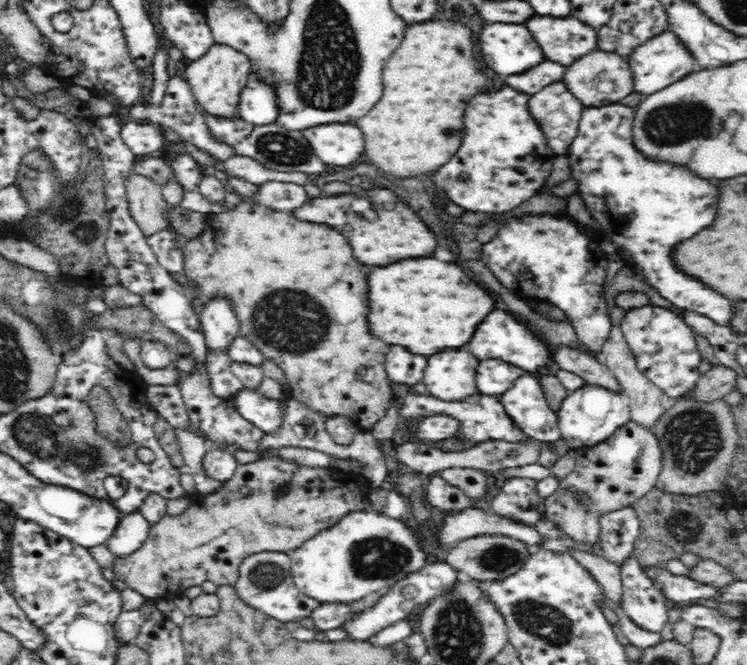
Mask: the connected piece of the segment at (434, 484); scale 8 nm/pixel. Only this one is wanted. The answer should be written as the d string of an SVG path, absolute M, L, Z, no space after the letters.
M433 475L426 486L423 502L430 509L438 508L445 513L470 507L470 499L439 475Z

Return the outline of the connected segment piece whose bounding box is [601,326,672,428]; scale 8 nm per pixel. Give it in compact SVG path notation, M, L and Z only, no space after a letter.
M618 326L613 327L610 337L603 344L601 360L614 375L615 382L618 383L618 392L626 398L631 419L647 428L654 426L672 399L662 388L654 384L654 381L650 380L645 371L640 368L640 364L638 364L634 353L628 348L628 343Z

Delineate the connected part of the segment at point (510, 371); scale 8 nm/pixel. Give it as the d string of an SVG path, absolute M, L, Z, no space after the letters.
M484 360L476 370L476 386L480 394L498 397L512 388L514 382L524 374L526 370L504 360Z

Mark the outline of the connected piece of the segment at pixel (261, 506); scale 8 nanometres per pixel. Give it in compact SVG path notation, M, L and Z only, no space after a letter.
M278 459L239 464L232 478L225 481L219 491L206 493L204 498L190 501L188 508L180 514L166 512L156 524L151 524L147 540L135 552L114 555L112 572L116 580L124 582L146 599L156 601L160 598L154 594L154 570L158 576L156 584L164 586L164 592L178 592L201 585L204 581L212 581L218 586L234 585L238 579L239 565L249 556L268 551L287 553L299 548L345 514L370 507L368 500L364 499L364 494L370 488L364 477L334 468L312 469Z

